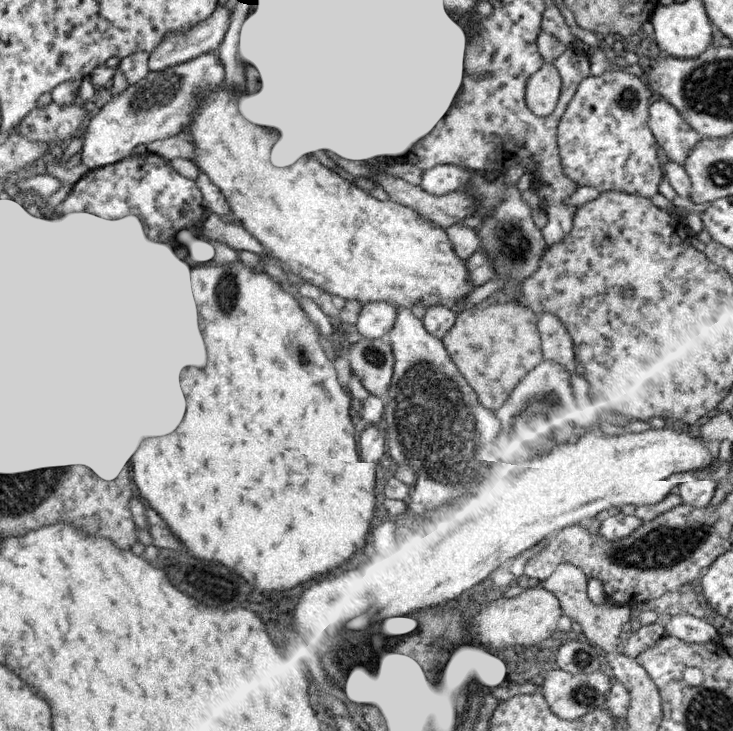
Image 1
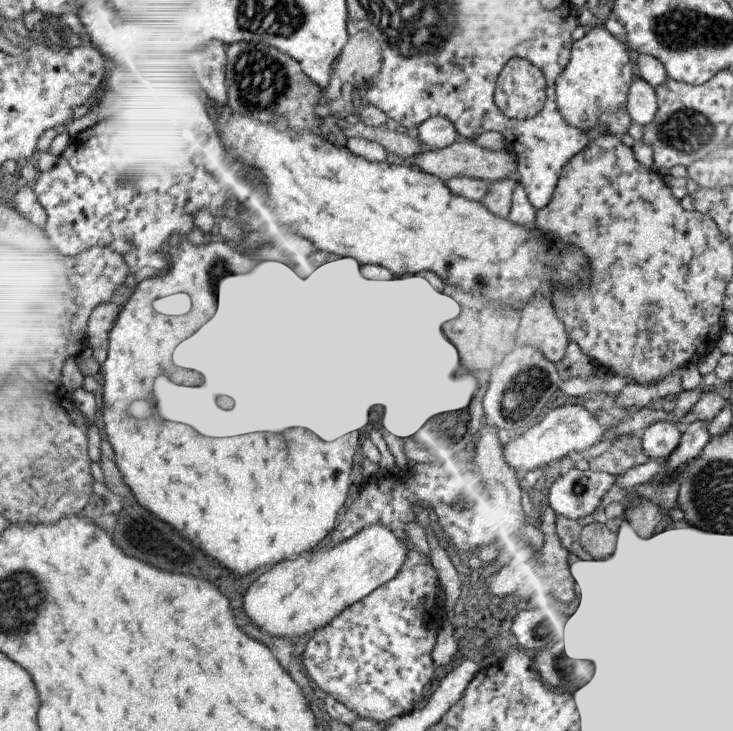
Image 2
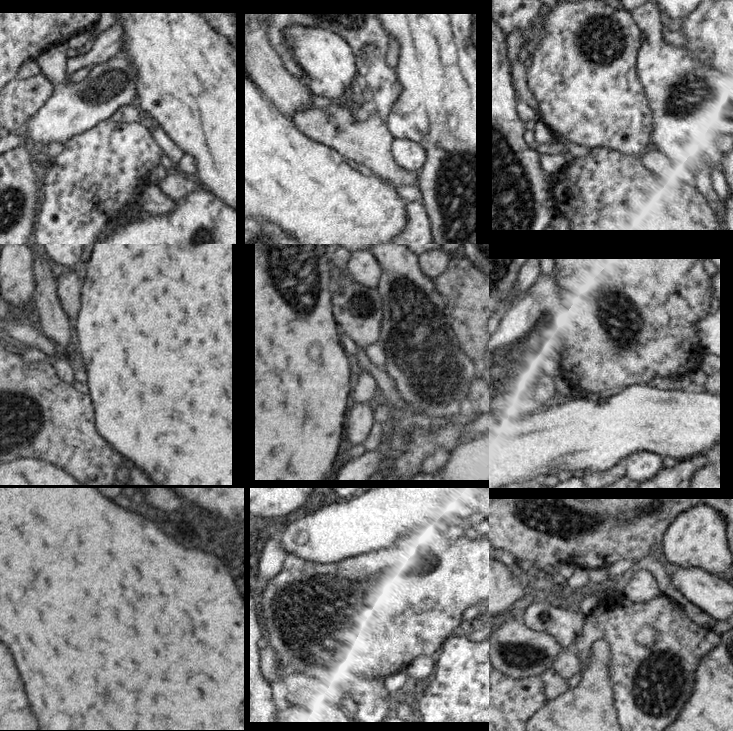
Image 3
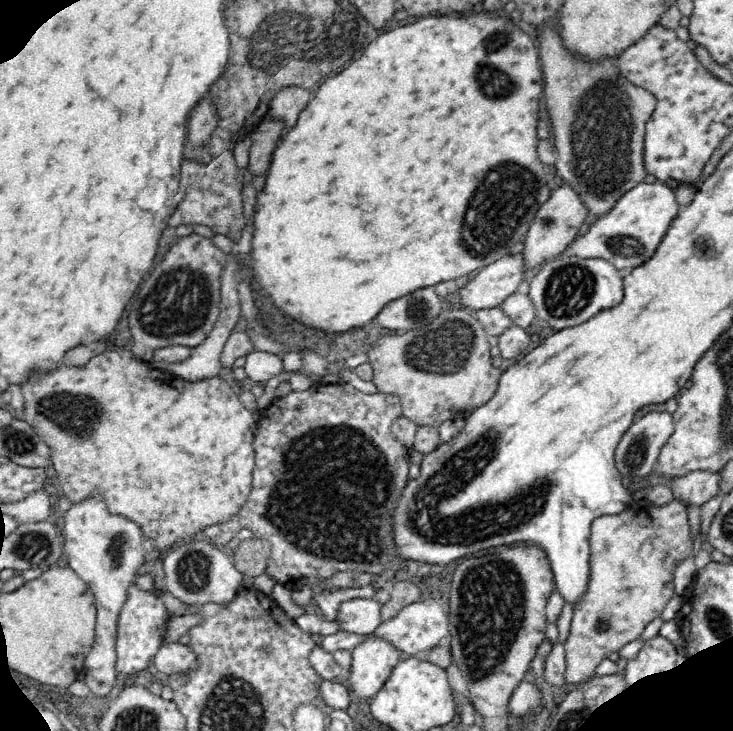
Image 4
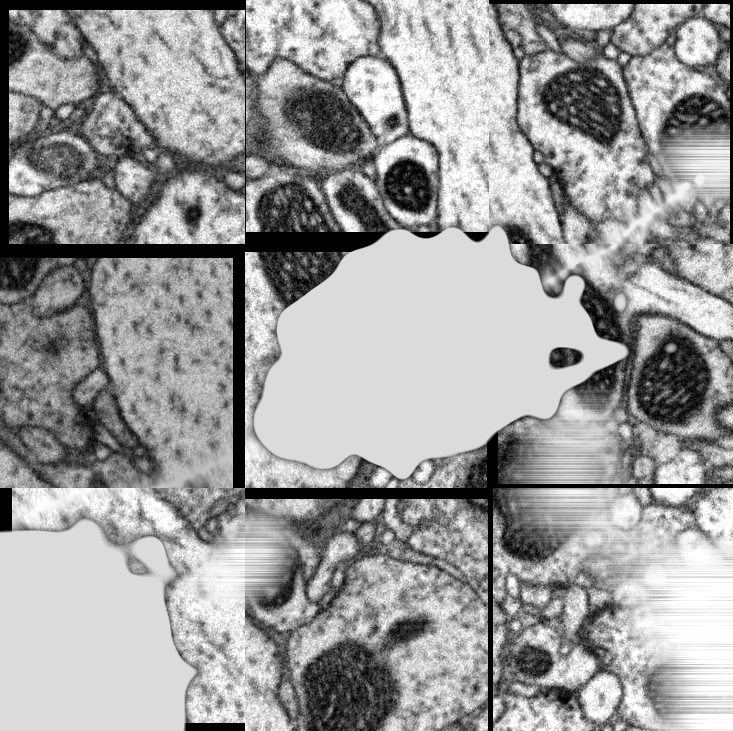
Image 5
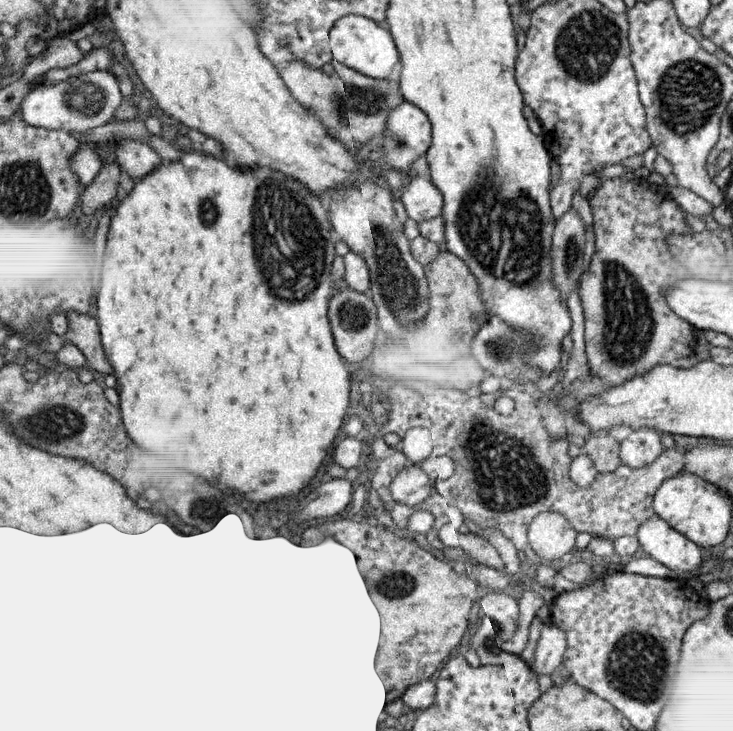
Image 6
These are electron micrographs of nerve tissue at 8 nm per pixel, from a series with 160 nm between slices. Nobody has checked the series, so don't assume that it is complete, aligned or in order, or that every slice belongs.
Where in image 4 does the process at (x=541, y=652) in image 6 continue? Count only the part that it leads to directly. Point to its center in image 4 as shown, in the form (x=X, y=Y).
(x=174, y=657)

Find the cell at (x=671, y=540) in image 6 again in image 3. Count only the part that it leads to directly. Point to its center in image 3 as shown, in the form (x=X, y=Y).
(x=714, y=595)

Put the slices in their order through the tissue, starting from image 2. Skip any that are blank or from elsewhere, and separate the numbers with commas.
2, 1, 3, 6, 5, 4

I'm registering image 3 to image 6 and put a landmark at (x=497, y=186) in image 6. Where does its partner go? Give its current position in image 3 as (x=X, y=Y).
(x=499, y=184)

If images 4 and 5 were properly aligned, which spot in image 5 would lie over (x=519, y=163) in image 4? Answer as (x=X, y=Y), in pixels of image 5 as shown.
(x=273, y=185)

